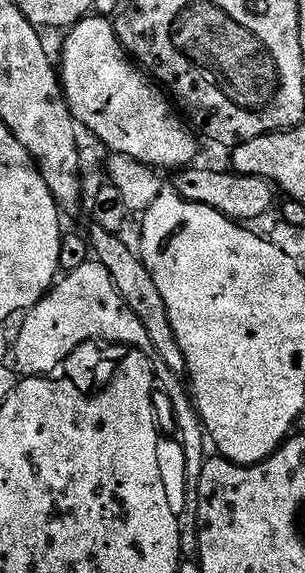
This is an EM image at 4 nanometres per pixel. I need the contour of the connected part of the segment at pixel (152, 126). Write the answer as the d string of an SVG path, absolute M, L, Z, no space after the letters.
M88 16L70 27L68 34L63 46L61 81L76 119L82 125L96 126L108 151L136 158L159 172L190 167L199 154L196 131L180 117L172 99L132 61L114 25L106 17Z

